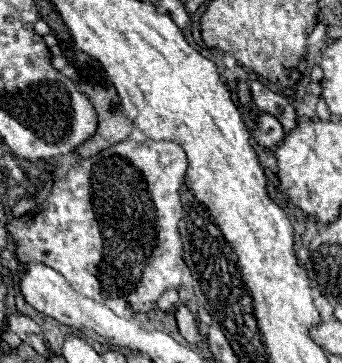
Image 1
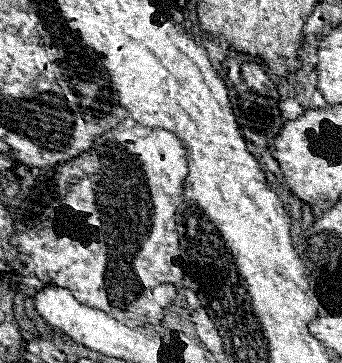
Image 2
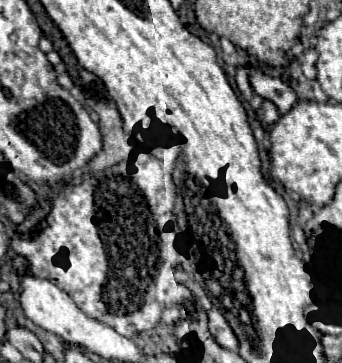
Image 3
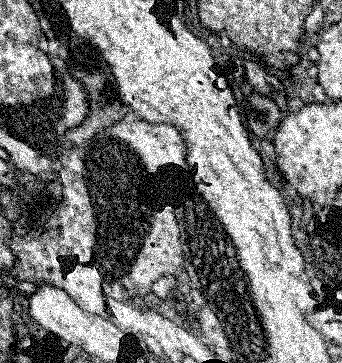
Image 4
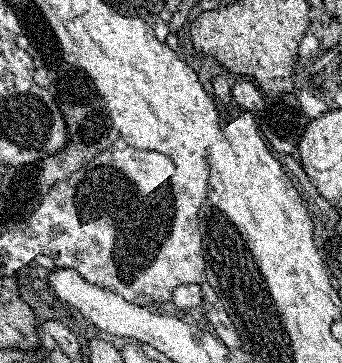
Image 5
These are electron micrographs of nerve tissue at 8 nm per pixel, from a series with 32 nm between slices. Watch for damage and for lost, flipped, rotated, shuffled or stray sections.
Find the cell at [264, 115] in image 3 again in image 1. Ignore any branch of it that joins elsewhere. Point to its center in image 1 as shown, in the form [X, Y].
[268, 131]

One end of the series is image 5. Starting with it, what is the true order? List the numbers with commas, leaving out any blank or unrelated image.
5, 2, 4, 1, 3

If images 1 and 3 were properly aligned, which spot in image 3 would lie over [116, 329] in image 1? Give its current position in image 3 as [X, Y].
[119, 347]

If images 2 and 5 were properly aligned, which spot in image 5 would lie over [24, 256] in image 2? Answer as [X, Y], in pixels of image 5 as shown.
[2, 256]

